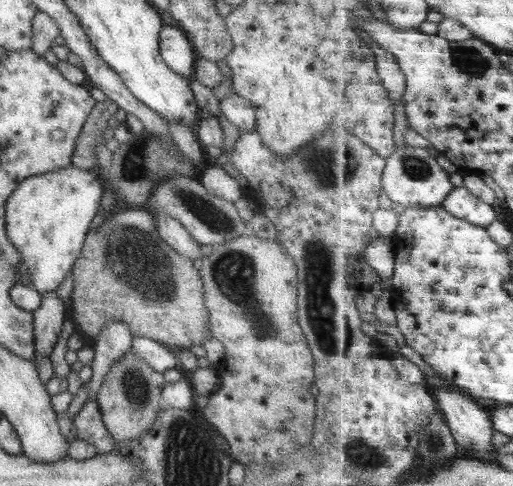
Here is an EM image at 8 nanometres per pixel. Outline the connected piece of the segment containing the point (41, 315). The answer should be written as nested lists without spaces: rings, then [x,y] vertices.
[[[48,291],[40,296],[40,306],[31,313],[34,339],[33,361],[38,357],[51,354],[58,340],[62,323],[69,314],[68,304],[60,301],[55,291]]]

